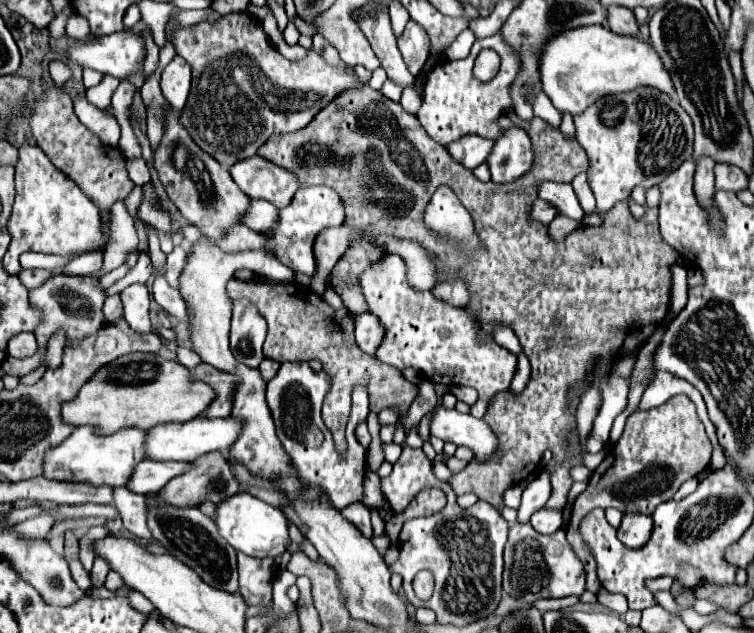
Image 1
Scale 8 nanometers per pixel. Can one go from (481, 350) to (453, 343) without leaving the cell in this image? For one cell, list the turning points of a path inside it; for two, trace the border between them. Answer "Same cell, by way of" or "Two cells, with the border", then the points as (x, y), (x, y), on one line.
Same cell, by way of (469, 343)

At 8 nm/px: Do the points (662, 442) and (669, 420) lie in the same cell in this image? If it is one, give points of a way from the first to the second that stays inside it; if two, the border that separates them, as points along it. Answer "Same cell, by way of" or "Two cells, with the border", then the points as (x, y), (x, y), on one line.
Same cell, by way of (669, 431)

